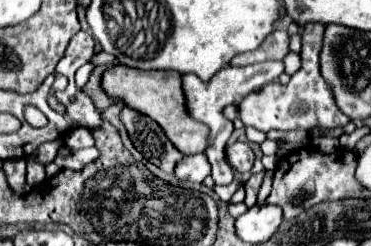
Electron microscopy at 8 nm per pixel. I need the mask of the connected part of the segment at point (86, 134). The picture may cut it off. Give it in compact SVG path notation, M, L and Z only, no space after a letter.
M75 128L67 134L67 144L71 150L79 150L79 148L89 148L95 146L95 138L91 136L89 130L85 128Z

